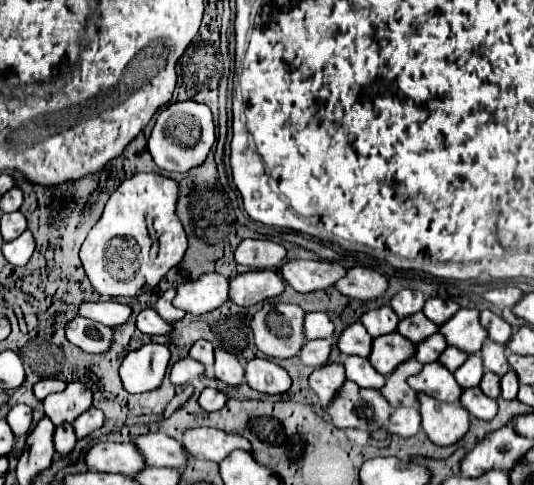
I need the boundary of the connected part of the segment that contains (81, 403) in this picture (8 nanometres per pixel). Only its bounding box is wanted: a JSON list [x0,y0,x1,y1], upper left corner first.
[43,382,93,426]

